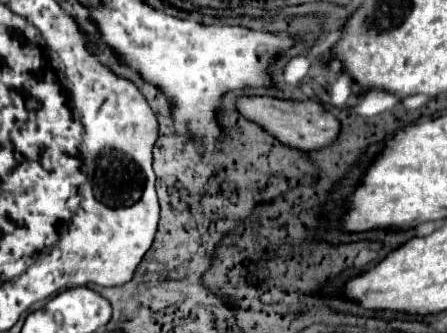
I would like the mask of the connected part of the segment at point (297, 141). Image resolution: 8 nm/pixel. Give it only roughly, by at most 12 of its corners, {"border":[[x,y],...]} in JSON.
{"border":[[242,96],[236,110],[284,146],[328,146],[340,122],[314,100]]}

